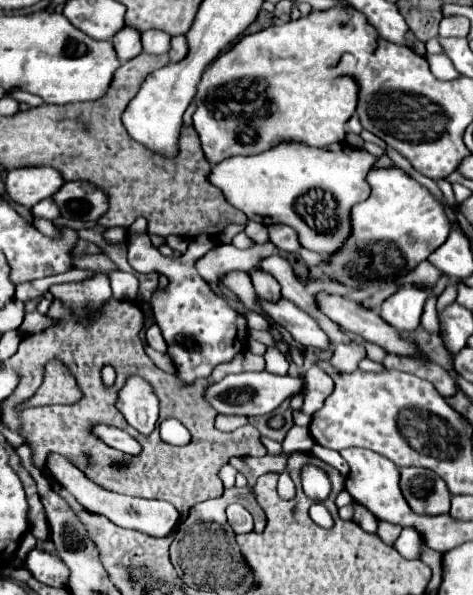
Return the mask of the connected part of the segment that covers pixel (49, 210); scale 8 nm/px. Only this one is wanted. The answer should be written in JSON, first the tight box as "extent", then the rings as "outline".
{"extent":[31,198,59,220],"outline":[[[45,198],[45,200],[41,200],[39,204],[35,204],[35,206],[31,208],[31,214],[33,214],[35,218],[47,218],[47,220],[55,220],[55,218],[59,216],[57,204],[53,204],[51,198]]]}

